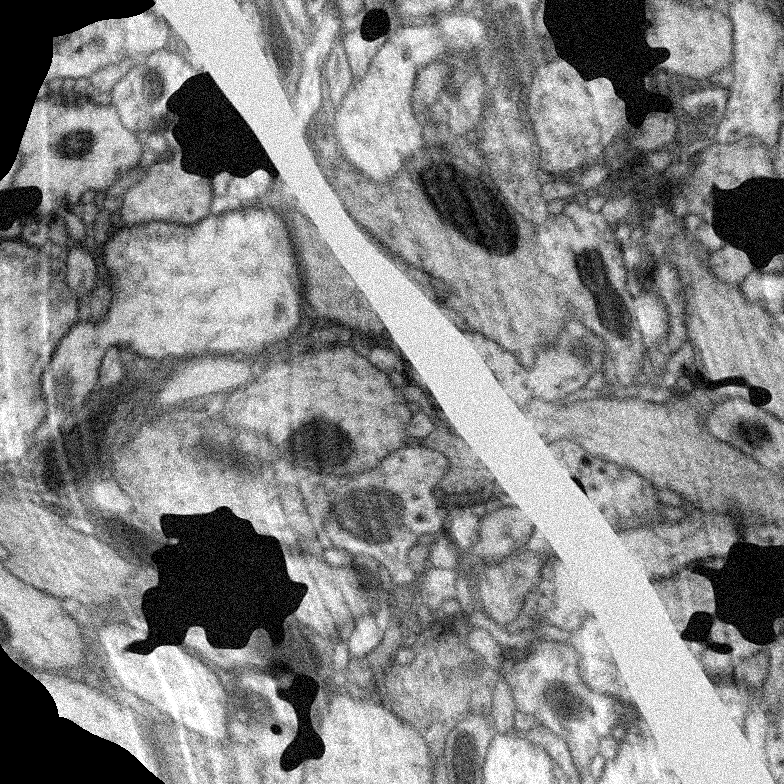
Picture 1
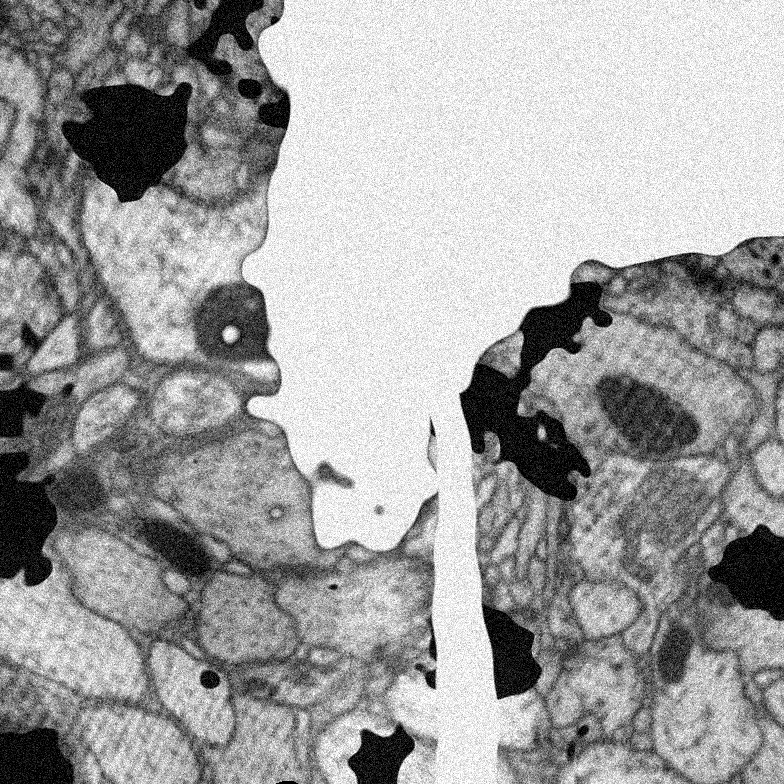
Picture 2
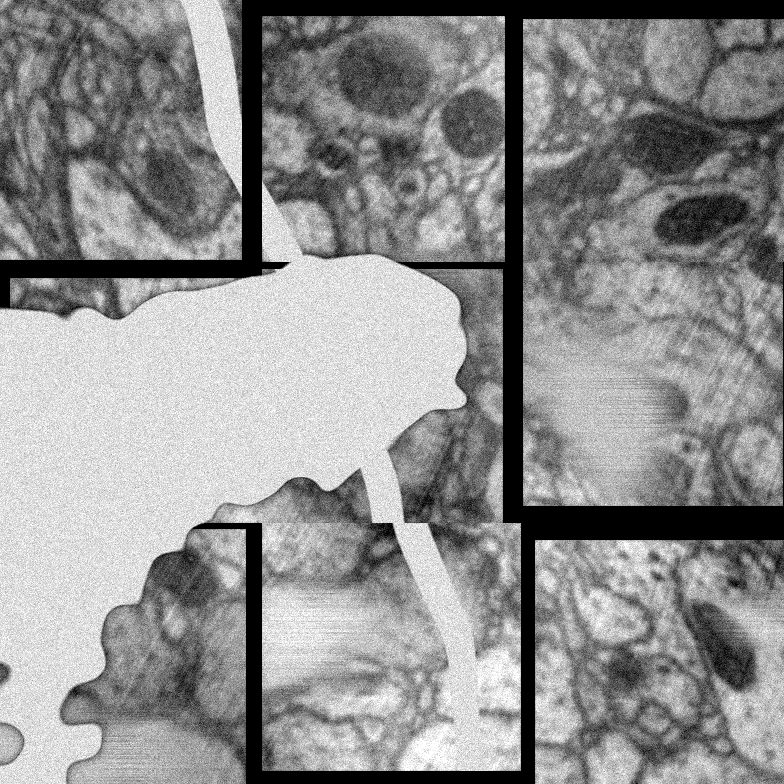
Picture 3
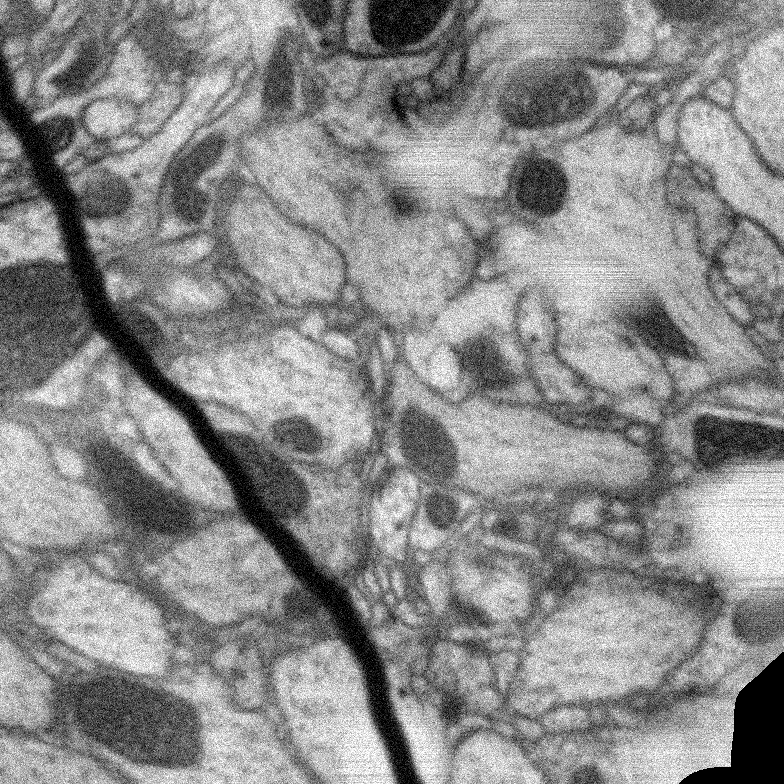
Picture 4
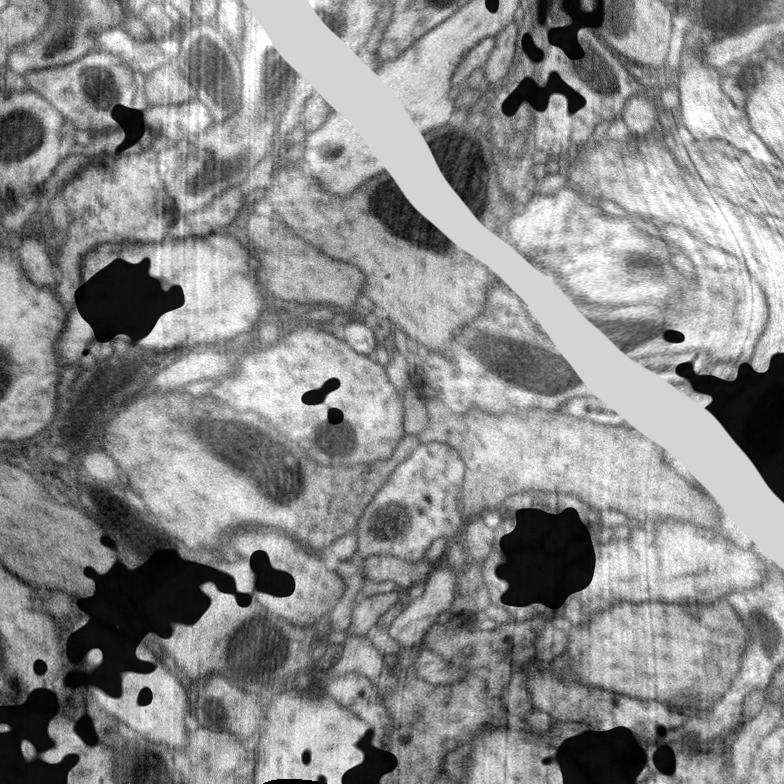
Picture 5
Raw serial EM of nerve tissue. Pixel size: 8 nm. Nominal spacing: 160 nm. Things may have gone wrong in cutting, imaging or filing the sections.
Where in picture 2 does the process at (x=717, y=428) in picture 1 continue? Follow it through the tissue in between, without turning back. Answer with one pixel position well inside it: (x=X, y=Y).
(x=777, y=472)

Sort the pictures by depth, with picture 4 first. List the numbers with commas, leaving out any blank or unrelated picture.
4, 5, 1, 2, 3

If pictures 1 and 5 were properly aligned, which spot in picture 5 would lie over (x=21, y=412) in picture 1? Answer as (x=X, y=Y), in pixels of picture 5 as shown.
(x=14, y=395)

